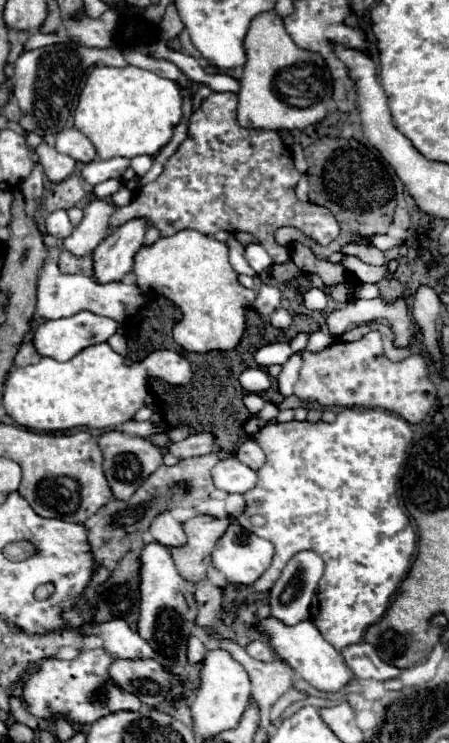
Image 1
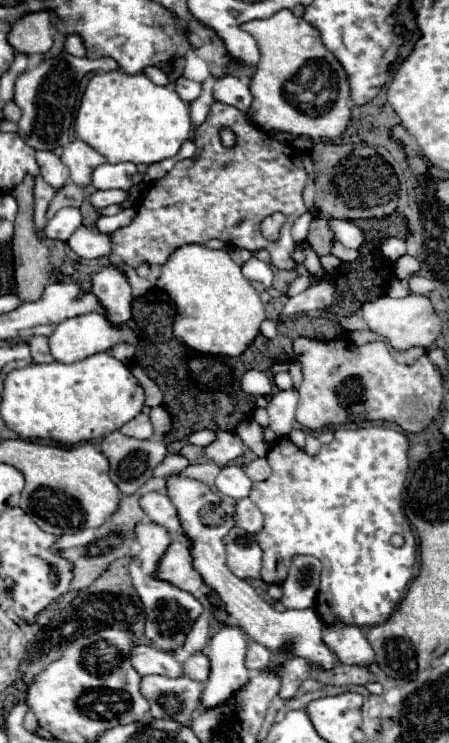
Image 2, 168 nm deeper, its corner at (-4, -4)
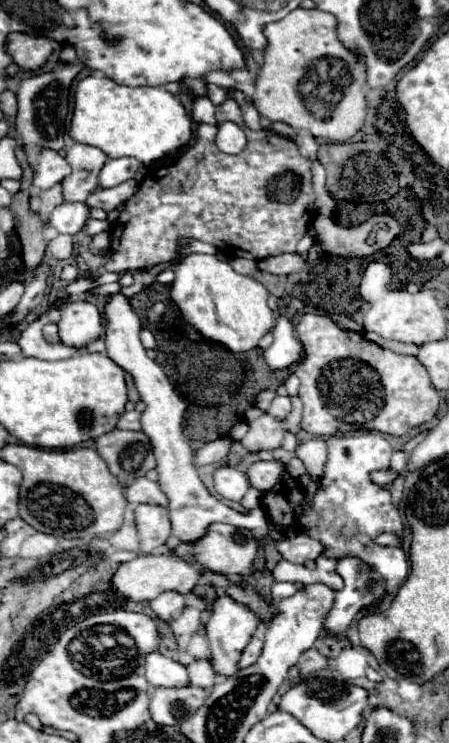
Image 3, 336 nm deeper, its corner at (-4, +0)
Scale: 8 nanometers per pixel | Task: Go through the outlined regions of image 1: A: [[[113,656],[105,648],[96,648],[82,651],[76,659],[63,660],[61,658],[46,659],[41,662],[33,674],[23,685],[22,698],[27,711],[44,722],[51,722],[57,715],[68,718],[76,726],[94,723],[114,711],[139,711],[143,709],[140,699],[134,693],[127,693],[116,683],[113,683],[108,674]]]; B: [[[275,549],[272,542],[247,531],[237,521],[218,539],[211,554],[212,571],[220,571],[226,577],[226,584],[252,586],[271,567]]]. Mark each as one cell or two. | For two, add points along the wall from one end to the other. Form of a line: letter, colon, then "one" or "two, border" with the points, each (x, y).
A: one
B: one

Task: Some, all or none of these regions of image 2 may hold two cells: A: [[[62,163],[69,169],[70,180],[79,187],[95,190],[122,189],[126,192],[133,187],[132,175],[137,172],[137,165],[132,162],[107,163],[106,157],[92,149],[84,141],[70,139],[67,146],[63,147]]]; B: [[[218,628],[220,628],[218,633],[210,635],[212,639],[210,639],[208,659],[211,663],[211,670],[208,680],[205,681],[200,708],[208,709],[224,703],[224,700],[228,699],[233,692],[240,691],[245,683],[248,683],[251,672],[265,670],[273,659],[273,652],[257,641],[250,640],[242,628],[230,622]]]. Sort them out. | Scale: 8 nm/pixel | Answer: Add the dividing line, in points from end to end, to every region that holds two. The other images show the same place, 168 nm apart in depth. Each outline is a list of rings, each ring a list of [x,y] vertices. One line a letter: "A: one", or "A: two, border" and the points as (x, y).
A: two, border (106, 162), (100, 164), (91, 173), (91, 186)
B: two, border (251, 640), (247, 644), (244, 656), (244, 665), (250, 672)

